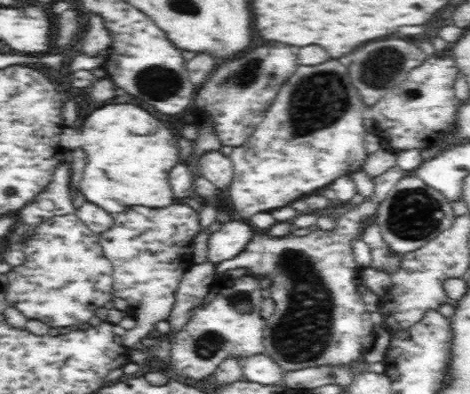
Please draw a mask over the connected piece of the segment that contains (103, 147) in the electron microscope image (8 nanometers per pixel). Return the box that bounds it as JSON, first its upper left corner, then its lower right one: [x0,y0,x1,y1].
[61,104,178,214]

